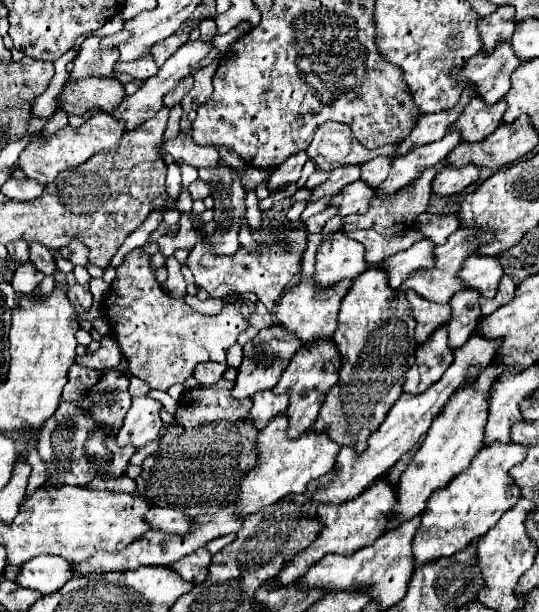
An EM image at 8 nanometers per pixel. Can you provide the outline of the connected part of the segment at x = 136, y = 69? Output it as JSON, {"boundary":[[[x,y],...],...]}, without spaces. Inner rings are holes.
{"boundary":[[[144,55],[136,61],[130,61],[130,63],[118,61],[114,65],[114,73],[124,73],[124,75],[130,75],[132,79],[140,79],[140,81],[152,77],[156,71],[158,71],[158,67],[156,67],[156,63],[152,61],[150,55]]]}

